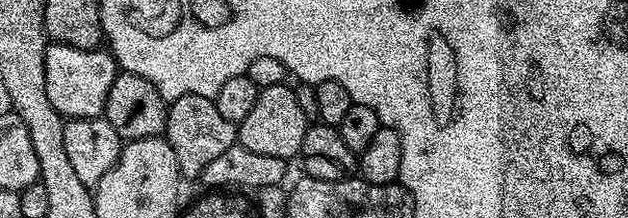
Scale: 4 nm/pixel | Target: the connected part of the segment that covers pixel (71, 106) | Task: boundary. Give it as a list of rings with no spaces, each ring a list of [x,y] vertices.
[[[51,43],[45,51],[45,95],[64,119],[103,117],[116,72],[115,57],[106,48],[78,49]]]

